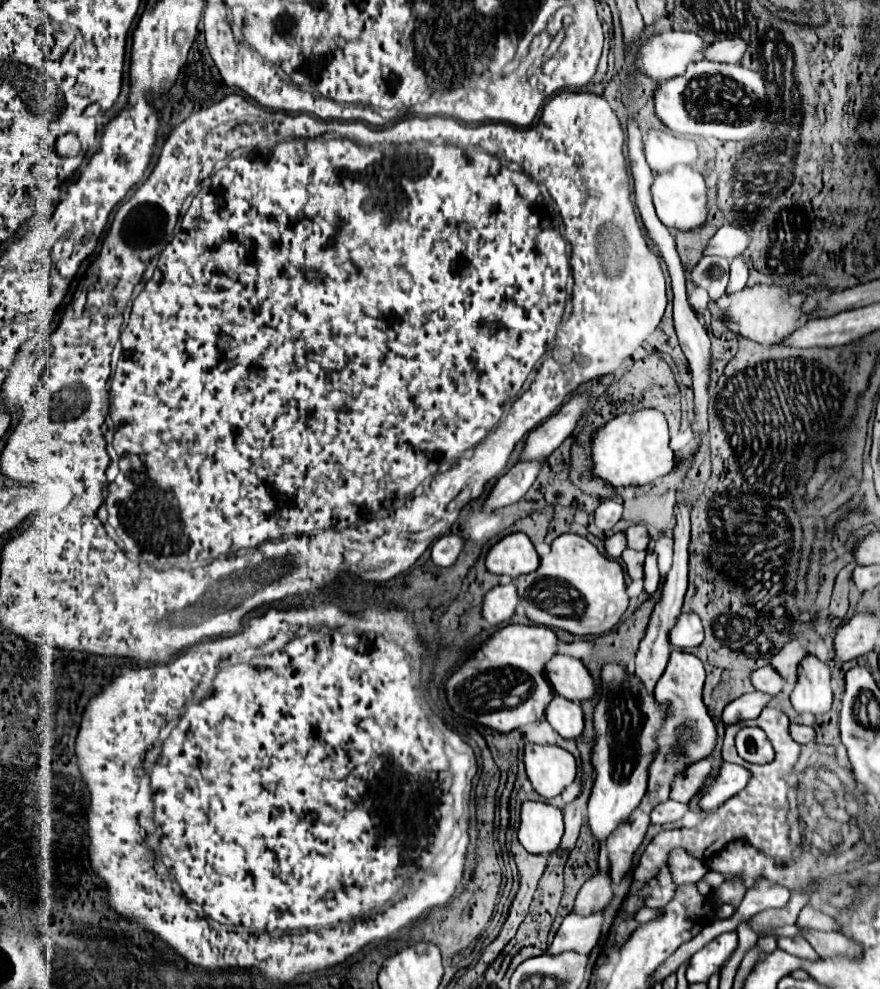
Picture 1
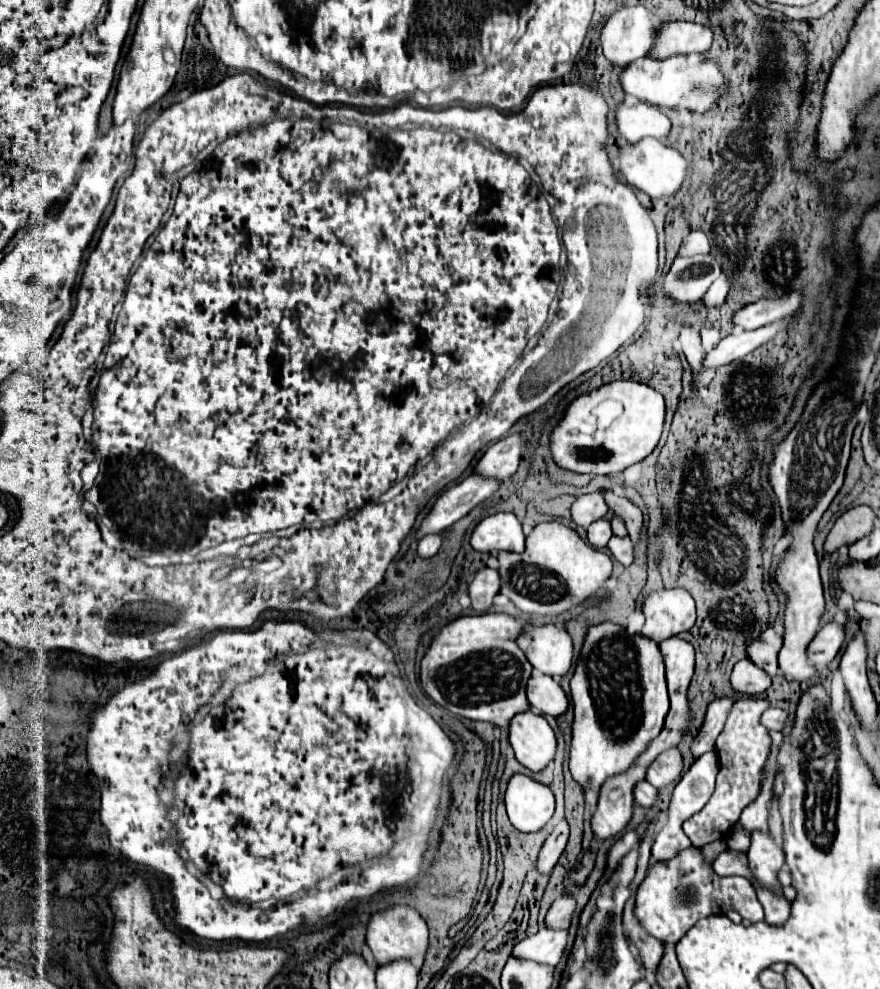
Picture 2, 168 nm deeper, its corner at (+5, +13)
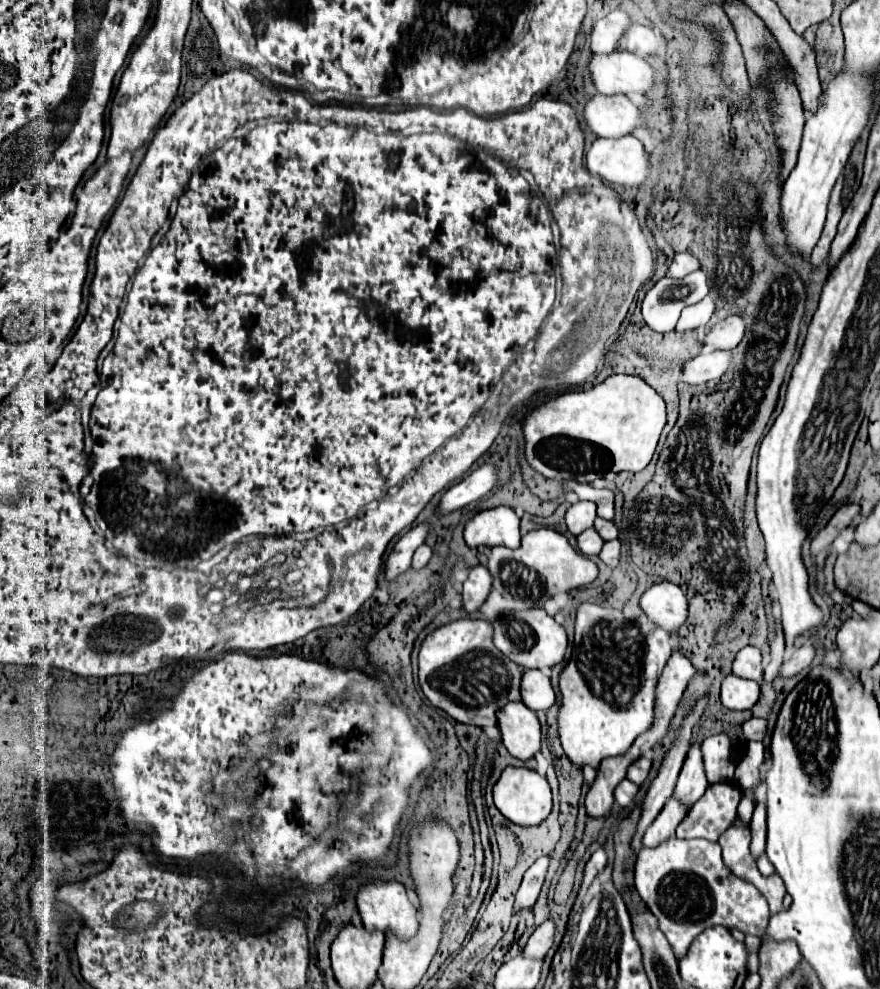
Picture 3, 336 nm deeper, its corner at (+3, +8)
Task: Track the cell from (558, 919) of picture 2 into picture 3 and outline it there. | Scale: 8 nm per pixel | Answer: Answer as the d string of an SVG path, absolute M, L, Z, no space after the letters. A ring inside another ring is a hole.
M548 919L548 921L544 921L534 933L532 933L532 937L528 939L528 945L526 945L526 949L524 949L524 953L528 955L528 957L544 957L546 953L548 953L548 949L552 947L552 943L554 943L554 933L556 933L556 925L554 925L554 921L552 919Z

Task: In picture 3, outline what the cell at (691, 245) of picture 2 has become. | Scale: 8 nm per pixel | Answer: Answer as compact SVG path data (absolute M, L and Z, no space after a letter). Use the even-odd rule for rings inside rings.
M676 253L670 269L668 269L668 277L674 277L674 279L682 279L686 273L692 273L700 267L700 261L694 259L692 253Z

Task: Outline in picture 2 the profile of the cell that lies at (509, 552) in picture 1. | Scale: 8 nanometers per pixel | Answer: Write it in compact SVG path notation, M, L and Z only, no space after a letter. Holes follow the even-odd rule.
M498 512L476 524L470 544L474 550L488 554L496 554L500 550L522 552L524 538L522 524L516 516L512 512Z

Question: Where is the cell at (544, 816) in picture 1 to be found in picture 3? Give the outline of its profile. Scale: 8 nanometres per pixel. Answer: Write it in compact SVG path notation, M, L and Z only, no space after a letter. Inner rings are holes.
M506 767L494 785L494 803L498 811L510 819L516 825L532 827L538 823L544 823L552 811L552 793L550 785L544 777L540 777L536 771L524 769L524 767Z

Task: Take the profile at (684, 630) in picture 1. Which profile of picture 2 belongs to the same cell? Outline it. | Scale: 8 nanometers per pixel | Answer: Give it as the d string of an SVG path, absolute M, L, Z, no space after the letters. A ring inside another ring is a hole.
M664 588L648 594L642 602L642 612L646 618L642 634L656 642L678 636L696 622L694 598L684 588Z

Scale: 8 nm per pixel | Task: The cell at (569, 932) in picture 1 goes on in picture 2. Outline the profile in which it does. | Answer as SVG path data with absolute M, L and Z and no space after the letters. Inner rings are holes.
M540 928L534 936L528 936L522 942L518 942L510 956L544 966L556 966L564 954L566 938L568 938L568 930Z

